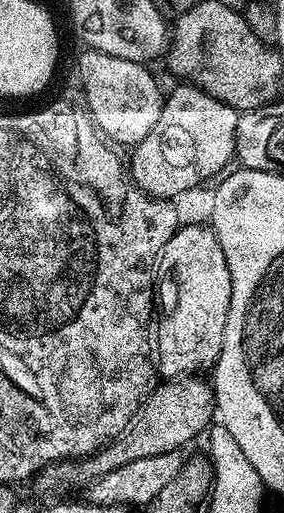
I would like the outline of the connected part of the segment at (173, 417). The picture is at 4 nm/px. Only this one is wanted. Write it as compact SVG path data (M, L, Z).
M183 377L180 379L167 379L159 382L147 395L145 403L138 409L136 418L130 426L125 427L113 441L77 461L63 461L48 467L43 467L33 480L34 487L38 491L70 491L73 487L85 488L96 479L104 478L112 469L120 469L120 465L128 465L128 461L140 461L140 457L160 457L160 453L181 452L185 443L190 443L198 434L205 432L211 426L216 415L214 406L214 392L211 384L206 383L202 377Z

